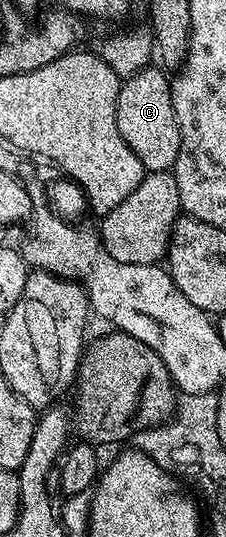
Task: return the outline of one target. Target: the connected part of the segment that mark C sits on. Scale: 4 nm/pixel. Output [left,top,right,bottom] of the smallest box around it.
[117,66,183,172]

